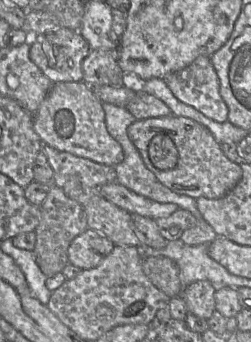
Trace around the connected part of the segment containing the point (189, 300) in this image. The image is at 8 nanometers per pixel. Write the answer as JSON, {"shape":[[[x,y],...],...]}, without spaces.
{"shape":[[[197,281],[187,286],[179,296],[183,298],[189,313],[208,320],[215,309],[217,288],[209,281]]]}

